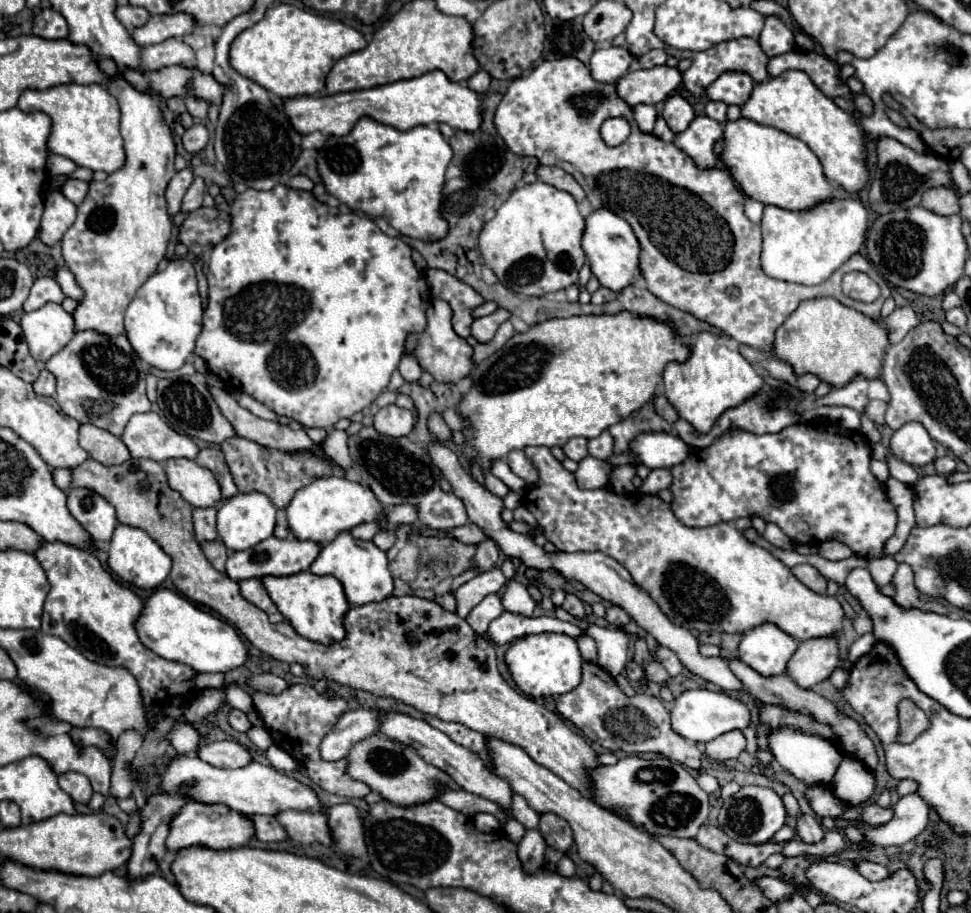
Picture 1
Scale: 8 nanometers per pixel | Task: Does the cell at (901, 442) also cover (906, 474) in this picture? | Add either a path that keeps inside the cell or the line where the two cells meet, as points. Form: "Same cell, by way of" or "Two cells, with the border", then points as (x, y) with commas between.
Two cells, with the border (887, 451), (892, 452), (893, 456), (896, 456), (900, 461), (918, 468)

